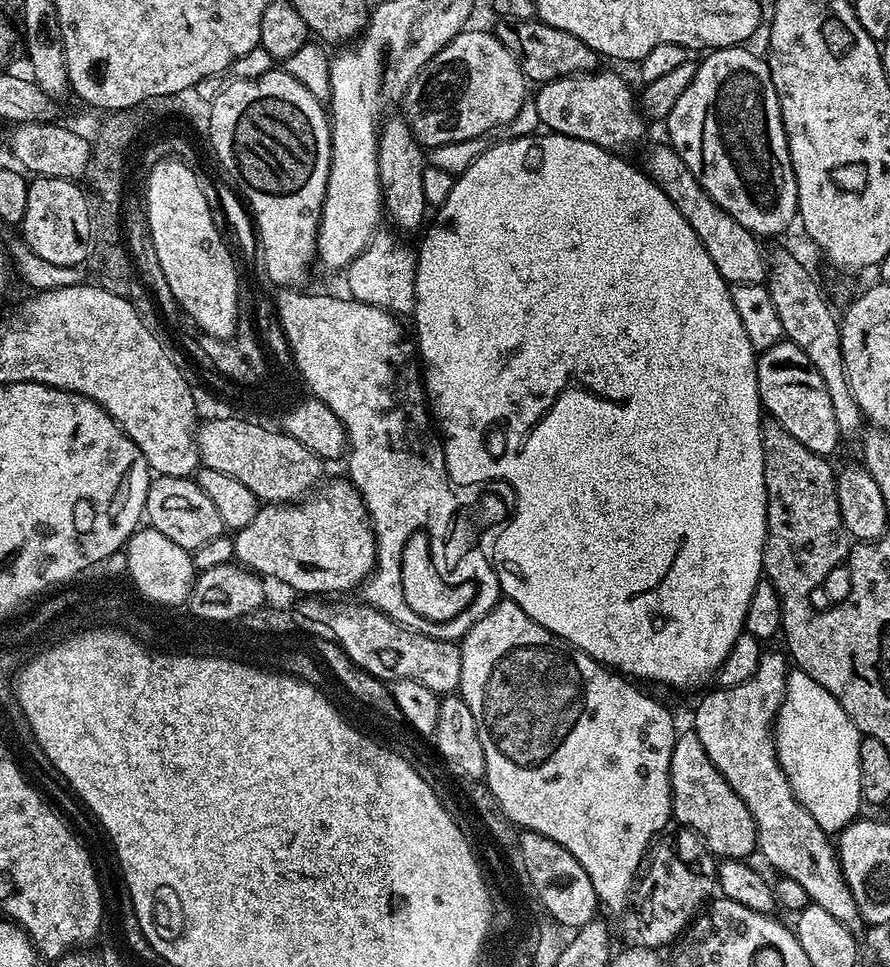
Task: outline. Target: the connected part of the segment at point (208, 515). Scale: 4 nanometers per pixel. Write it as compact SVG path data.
M156 476L149 479L143 515L154 530L166 534L170 542L178 542L178 546L189 550L202 548L212 539L223 536L226 532L214 502L210 502L210 498L202 494L195 479L187 476L182 478Z

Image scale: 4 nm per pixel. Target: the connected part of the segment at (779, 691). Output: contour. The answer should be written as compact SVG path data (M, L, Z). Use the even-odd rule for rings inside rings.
M761 651L758 670L754 670L754 674L750 678L746 678L746 682L729 688L717 687L716 692L701 698L700 705L696 708L694 731L698 742L702 742L710 762L714 762L714 766L722 778L729 783L730 789L742 798L742 802L746 804L750 814L753 815L757 828L756 847L759 855L764 855L765 862L770 867L777 868L780 876L794 878L794 882L799 882L802 890L806 890L811 903L822 906L822 910L827 910L832 917L838 918L838 922L856 930L862 924L858 902L854 902L854 894L850 894L850 886L846 882L844 872L840 869L837 849L834 847L833 841L832 844L828 841L831 840L829 833L824 832L822 826L818 826L818 822L814 822L814 818L810 818L810 810L806 810L806 806L802 806L802 802L798 802L776 757L774 721L776 712L780 709L781 702L784 701L789 671L790 664L783 651L781 653Z

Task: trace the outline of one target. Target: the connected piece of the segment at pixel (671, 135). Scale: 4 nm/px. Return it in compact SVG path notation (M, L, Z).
M748 46L717 48L709 51L705 56L708 57L697 63L696 73L690 86L686 86L686 90L682 90L682 98L678 98L678 102L674 102L674 110L670 110L670 114L666 117L666 125L668 124L667 143L671 144L672 149L680 155L682 162L686 162L690 174L694 174L694 178L698 178L702 190L706 190L706 194L710 194L710 198L714 198L718 207L726 210L726 214L730 214L730 218L734 218L734 222L746 226L746 230L750 230L757 238L776 236L779 232L786 231L791 226L792 220L794 224L798 216L798 209L796 206L796 175L792 169L788 139L784 133L784 123L780 117L780 107L778 106L778 94L774 90L774 82L770 78L768 61L763 55L755 56L748 49Z

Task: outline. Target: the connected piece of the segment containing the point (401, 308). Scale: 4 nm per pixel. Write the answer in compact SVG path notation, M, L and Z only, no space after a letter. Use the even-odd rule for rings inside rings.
M377 231L362 254L345 269L347 293L363 304L386 309L397 317L411 317L416 309L416 252L400 242L393 231L384 231Z

